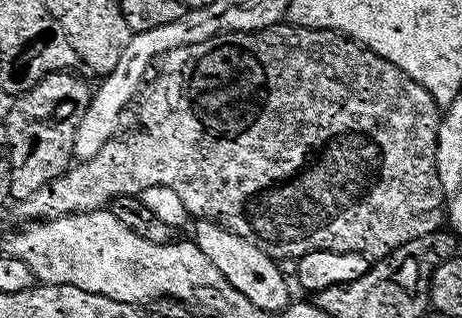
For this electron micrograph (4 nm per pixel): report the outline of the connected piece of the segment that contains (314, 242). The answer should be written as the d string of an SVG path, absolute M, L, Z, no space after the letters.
M283 21L259 31L229 31L226 35L217 35L208 41L200 41L200 45L184 45L183 48L172 49L172 51L161 57L158 66L160 66L160 71L144 99L143 131L131 130L126 135L131 134L127 139L122 139L122 137L110 139L94 157L75 162L66 168L66 174L48 181L48 185L44 185L40 189L36 189L36 193L31 199L17 200L16 207L18 207L18 215L22 218L22 221L55 219L57 215L72 215L76 211L96 211L105 208L110 200L121 195L141 196L144 189L152 189L156 185L164 185L165 187L176 189L176 193L180 196L180 201L184 201L187 216L193 217L198 221L219 223L222 227L227 227L232 234L244 237L244 241L252 241L252 245L256 245L256 249L260 249L265 255L270 256L275 261L283 261L282 259L294 261L297 260L299 255L307 255L313 251L343 251L344 253L360 253L371 260L382 259L390 251L394 251L400 245L412 241L412 237L424 237L429 231L439 230L443 226L444 208L442 205L442 191L440 189L440 177L436 173L436 141L438 140L438 120L440 118L438 102L432 97L432 93L428 93L428 89L424 89L424 85L412 81L412 77L408 77L408 73L404 73L396 65L392 65L392 61L372 53L362 44L347 37L347 35L341 35L340 32L332 31L325 27L298 27L292 22Z

